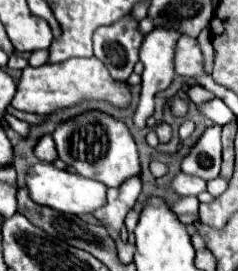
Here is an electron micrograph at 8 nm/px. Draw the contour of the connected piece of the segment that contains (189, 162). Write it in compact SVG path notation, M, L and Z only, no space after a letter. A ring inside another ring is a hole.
M210 126L182 162L182 172L212 180L220 172L220 126Z

